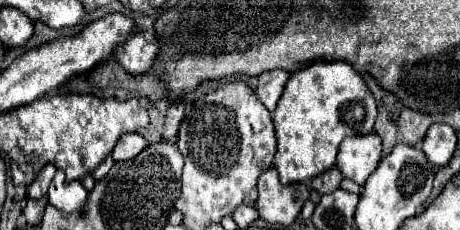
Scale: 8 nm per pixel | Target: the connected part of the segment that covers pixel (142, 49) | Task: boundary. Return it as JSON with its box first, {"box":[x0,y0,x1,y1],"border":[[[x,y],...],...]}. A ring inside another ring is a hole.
{"box":[115,33,157,73],"border":[[[135,33],[131,39],[121,43],[115,49],[117,61],[131,73],[143,73],[149,71],[157,55],[157,43],[147,41],[143,33]]]}

